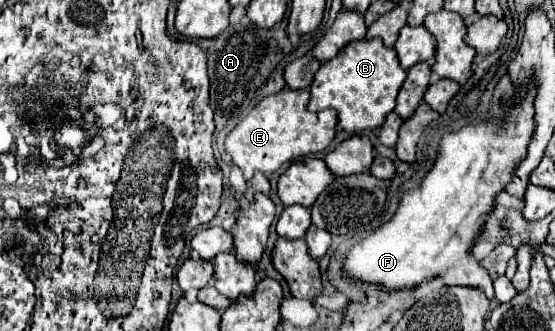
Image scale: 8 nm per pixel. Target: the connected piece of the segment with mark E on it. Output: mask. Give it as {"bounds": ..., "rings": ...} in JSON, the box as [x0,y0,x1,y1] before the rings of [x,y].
{"bounds":[226,88,336,180],"rings":[[[284,88],[278,94],[270,94],[262,98],[240,124],[226,136],[226,152],[232,156],[232,162],[242,168],[244,178],[250,180],[256,170],[270,174],[278,170],[282,164],[292,158],[308,156],[324,152],[336,134],[336,110],[320,110],[308,112],[306,104],[310,100],[310,92],[304,90],[288,90]]]}

